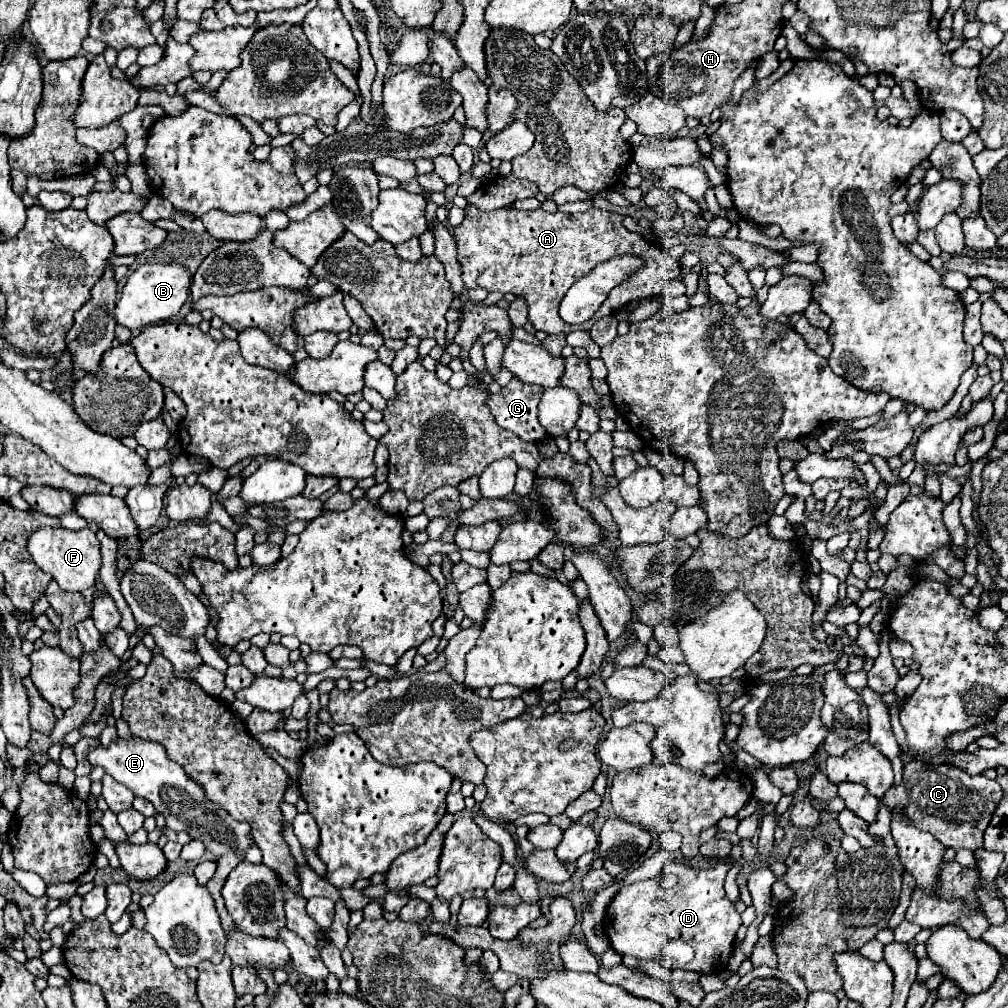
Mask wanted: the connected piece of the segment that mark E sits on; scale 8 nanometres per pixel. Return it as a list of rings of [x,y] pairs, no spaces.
[[[134,737],[132,741],[118,739],[110,747],[96,747],[88,751],[88,761],[92,765],[100,765],[108,775],[112,775],[118,783],[126,785],[134,791],[134,795],[140,795],[148,799],[158,813],[166,817],[166,827],[172,831],[186,831],[192,839],[200,839],[206,845],[206,851],[218,861],[226,855],[226,851],[234,849],[240,859],[246,857],[246,851],[256,845],[252,839],[252,829],[248,823],[240,823],[228,815],[222,807],[216,807],[206,795],[204,789],[192,781],[186,771],[168,759],[164,747],[156,741],[142,741]]]

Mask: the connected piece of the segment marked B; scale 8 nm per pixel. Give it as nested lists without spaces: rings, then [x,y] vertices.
[[[140,265],[124,285],[114,309],[118,325],[136,331],[174,317],[186,303],[190,291],[190,273],[182,265]]]

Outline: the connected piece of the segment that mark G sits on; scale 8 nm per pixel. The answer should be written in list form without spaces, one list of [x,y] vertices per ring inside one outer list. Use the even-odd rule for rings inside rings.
[[[512,379],[506,387],[502,387],[500,395],[490,395],[490,413],[502,429],[512,431],[522,441],[538,443],[546,437],[544,427],[538,423],[538,403],[542,391],[542,387]]]

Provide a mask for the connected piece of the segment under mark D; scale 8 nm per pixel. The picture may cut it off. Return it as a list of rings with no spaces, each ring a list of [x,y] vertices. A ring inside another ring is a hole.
[[[670,861],[654,879],[622,887],[604,915],[604,931],[612,949],[620,955],[655,961],[671,970],[690,969],[702,975],[722,973],[728,967],[736,931],[742,925],[740,913],[726,899],[724,891],[724,879],[730,867],[732,863],[724,861],[710,867]],[[683,957],[694,959],[686,964]]]

